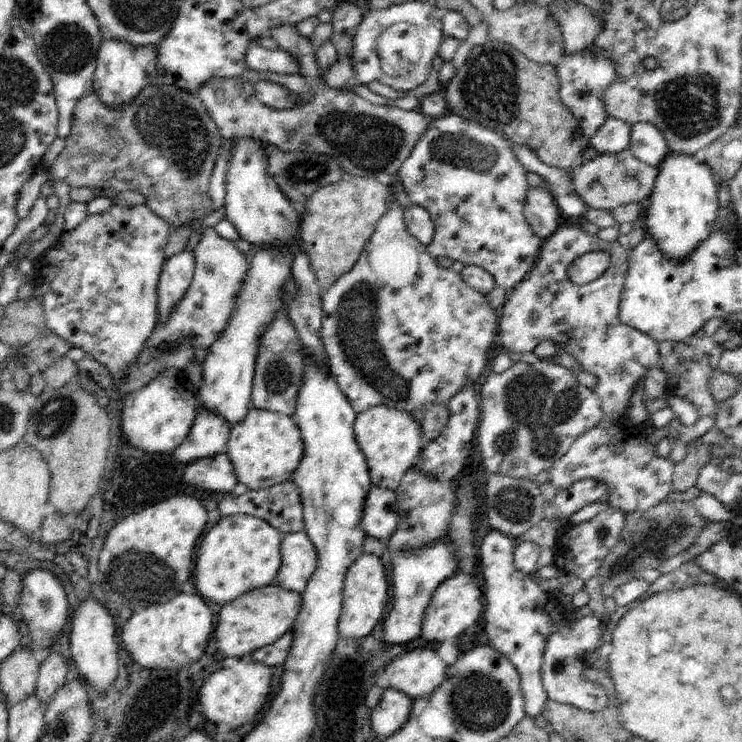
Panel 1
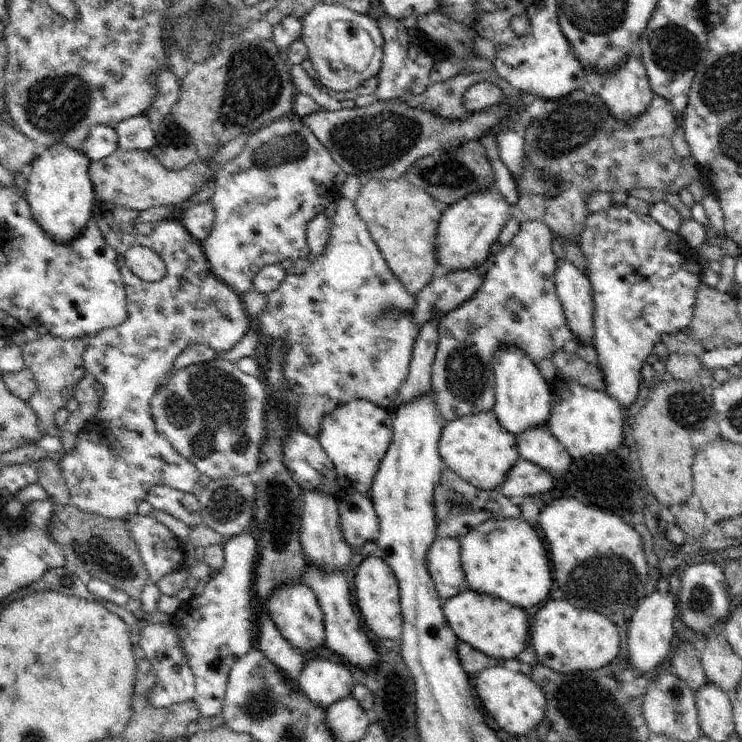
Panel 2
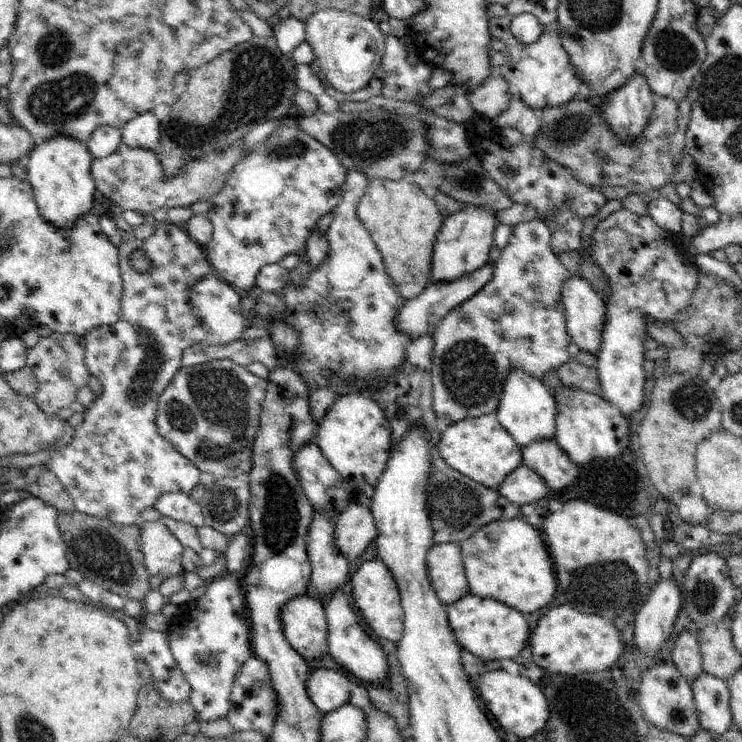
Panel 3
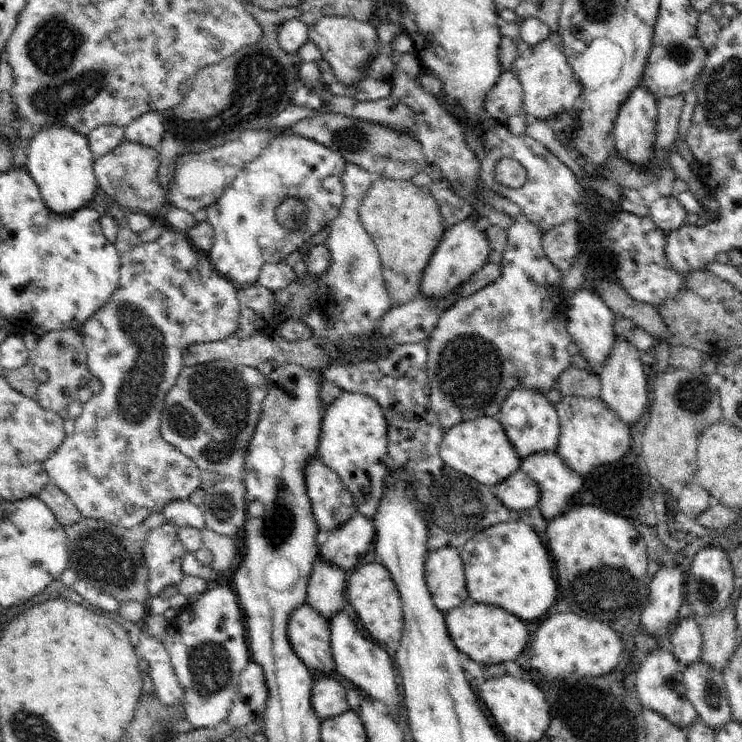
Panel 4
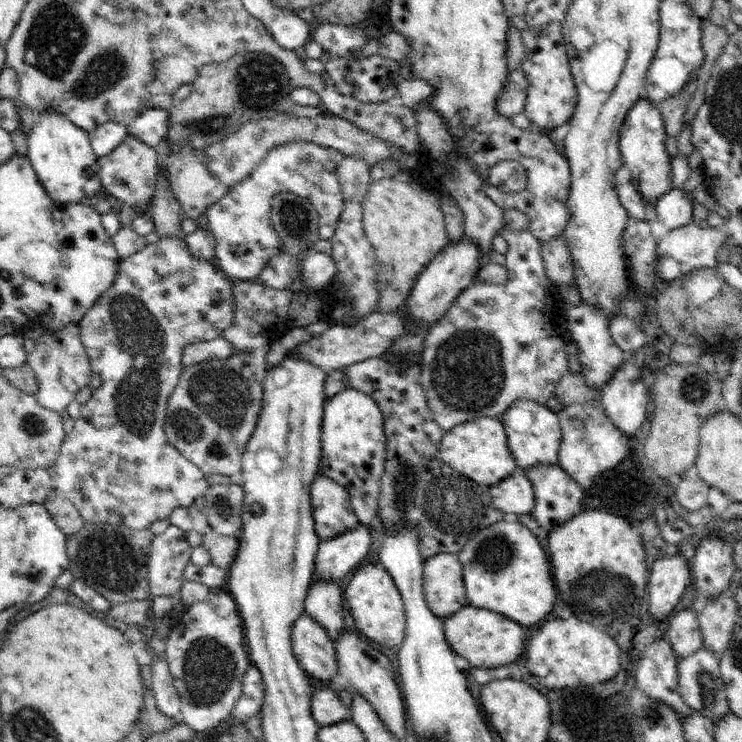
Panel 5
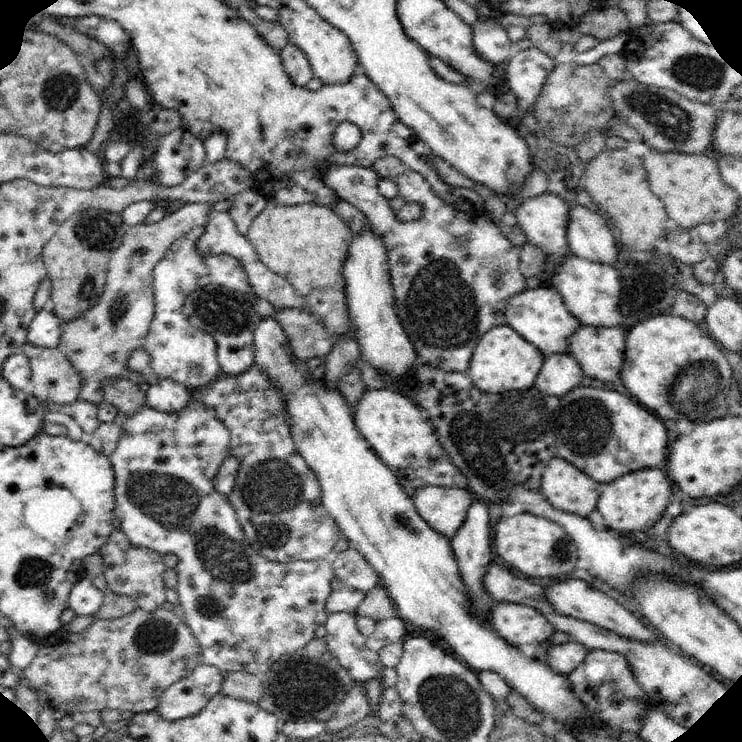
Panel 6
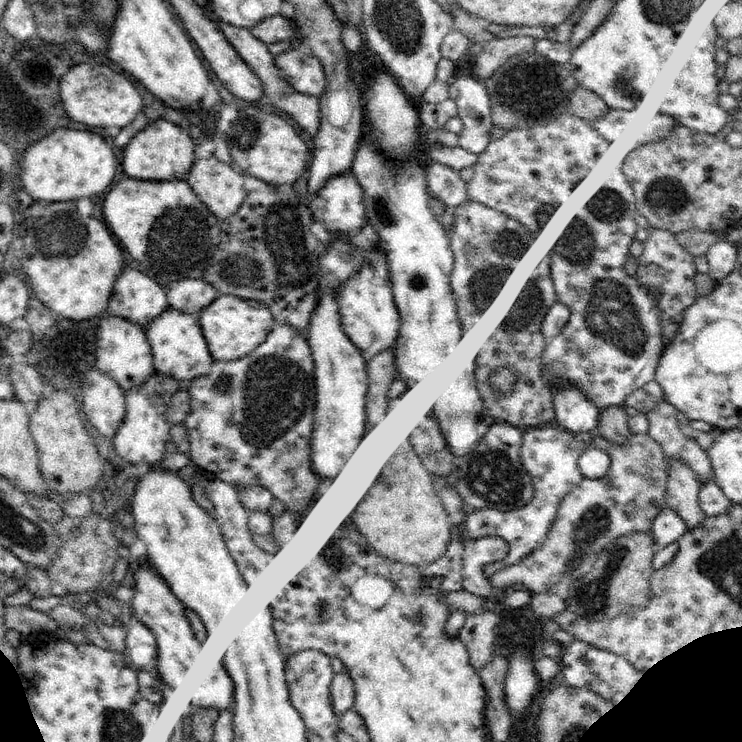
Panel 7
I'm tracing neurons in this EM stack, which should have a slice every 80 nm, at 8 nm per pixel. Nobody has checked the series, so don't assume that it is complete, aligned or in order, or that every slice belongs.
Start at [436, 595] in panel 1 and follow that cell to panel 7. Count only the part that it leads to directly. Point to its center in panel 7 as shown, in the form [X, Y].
[303, 73]

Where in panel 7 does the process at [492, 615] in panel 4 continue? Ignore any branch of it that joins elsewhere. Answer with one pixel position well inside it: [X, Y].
[161, 151]

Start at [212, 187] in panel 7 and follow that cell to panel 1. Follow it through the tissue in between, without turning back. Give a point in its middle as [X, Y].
[298, 555]

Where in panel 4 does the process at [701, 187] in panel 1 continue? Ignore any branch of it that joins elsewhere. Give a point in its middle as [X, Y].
[61, 160]

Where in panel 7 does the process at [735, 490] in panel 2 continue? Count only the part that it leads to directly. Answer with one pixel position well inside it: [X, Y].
[0, 440]

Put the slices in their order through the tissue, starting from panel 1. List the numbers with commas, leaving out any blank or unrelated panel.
1, 2, 3, 4, 5, 6, 7

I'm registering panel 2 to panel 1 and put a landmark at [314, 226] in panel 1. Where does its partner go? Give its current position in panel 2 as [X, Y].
[427, 226]

